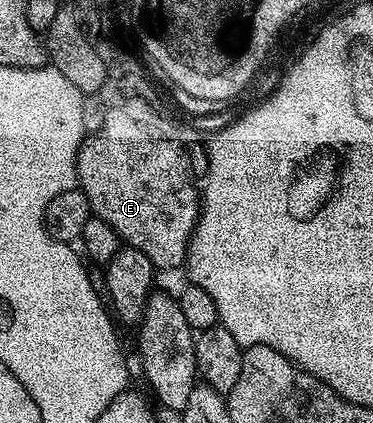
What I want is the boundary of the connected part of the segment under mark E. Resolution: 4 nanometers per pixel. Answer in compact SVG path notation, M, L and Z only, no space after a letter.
M118 104L110 110L100 131L93 138L91 135L76 154L79 189L88 197L93 215L110 224L121 243L145 254L157 271L183 267L188 256L188 241L192 238L201 206L192 206L192 190L188 190L188 186L184 186L184 178L180 178L180 158L176 158L176 150L172 150L164 138L156 138L156 134L148 130L148 122L144 122L144 114L140 114L140 110L121 110Z

